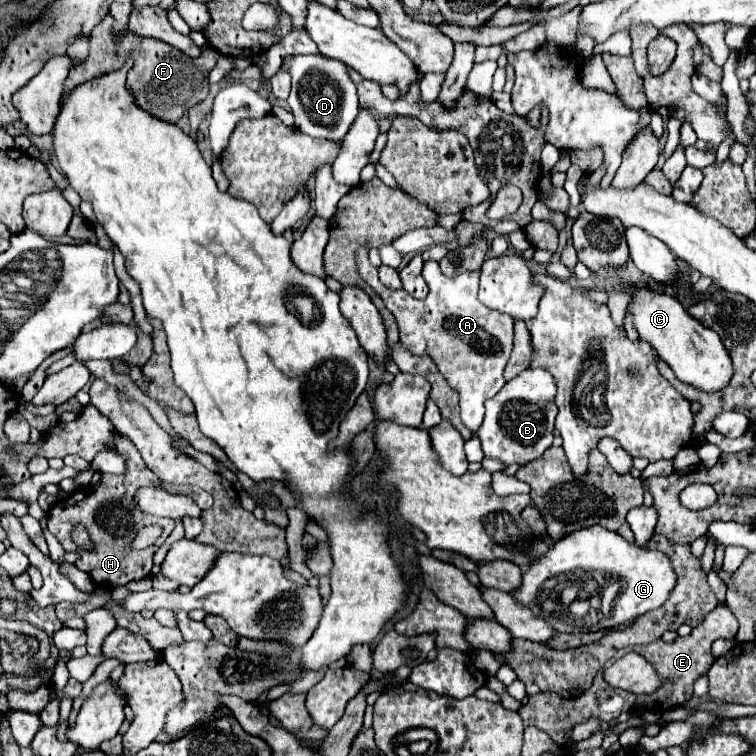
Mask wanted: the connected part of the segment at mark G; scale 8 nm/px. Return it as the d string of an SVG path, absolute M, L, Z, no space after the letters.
M587 526L577 532L567 534L563 540L557 540L553 548L549 548L543 558L533 560L527 572L523 572L523 582L521 586L513 592L513 598L533 610L535 615L541 615L542 611L538 603L538 593L541 590L541 584L549 578L567 574L569 570L581 570L581 572L607 572L615 576L621 582L621 590L617 598L613 600L613 608L609 618L601 620L601 630L623 624L627 620L639 618L647 614L649 610L659 608L671 588L675 586L675 572L669 564L669 558L657 550L645 550L635 544L629 544L623 536L617 532L611 532L607 528L599 526Z

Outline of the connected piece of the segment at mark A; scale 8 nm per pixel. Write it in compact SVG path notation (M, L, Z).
M363 248L357 252L357 268L361 278L381 296L387 310L395 316L401 344L415 356L431 356L447 384L459 392L463 424L471 432L477 432L483 422L485 400L493 398L505 384L503 368L513 346L513 318L489 310L477 300L479 272L465 272L451 280L441 274L435 260L427 260L423 278L429 284L429 294L425 300L415 300L403 289L392 290L381 284L377 268L369 264L367 250Z

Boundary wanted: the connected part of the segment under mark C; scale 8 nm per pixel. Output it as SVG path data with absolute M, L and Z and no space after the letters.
M639 288L629 296L631 298L627 304L627 314L633 318L633 326L639 338L653 344L659 358L671 366L679 380L705 392L717 392L729 384L733 374L731 358L721 338L711 328L691 318L685 308L669 294L651 288Z

